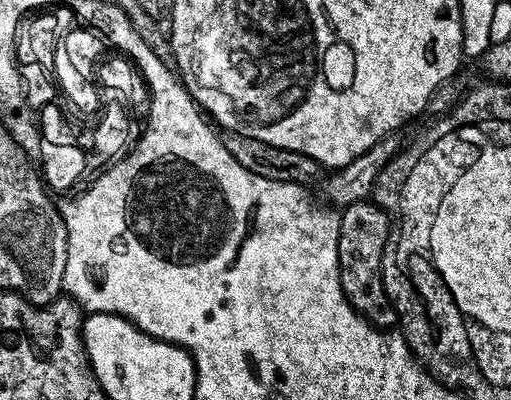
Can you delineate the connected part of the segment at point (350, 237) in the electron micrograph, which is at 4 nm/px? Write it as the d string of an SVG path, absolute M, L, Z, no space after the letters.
M367 199L357 201L354 205L345 206L341 210L340 216L340 239L338 240L338 267L342 271L342 279L346 290L346 298L350 300L354 308L363 315L371 315L370 313L382 313L386 309L386 301L382 297L370 297L370 293L366 288L374 281L374 276L378 273L378 268L382 265L382 256L387 256L388 242L390 239L390 230L392 221L386 218L386 213L378 205L373 205L373 200Z

